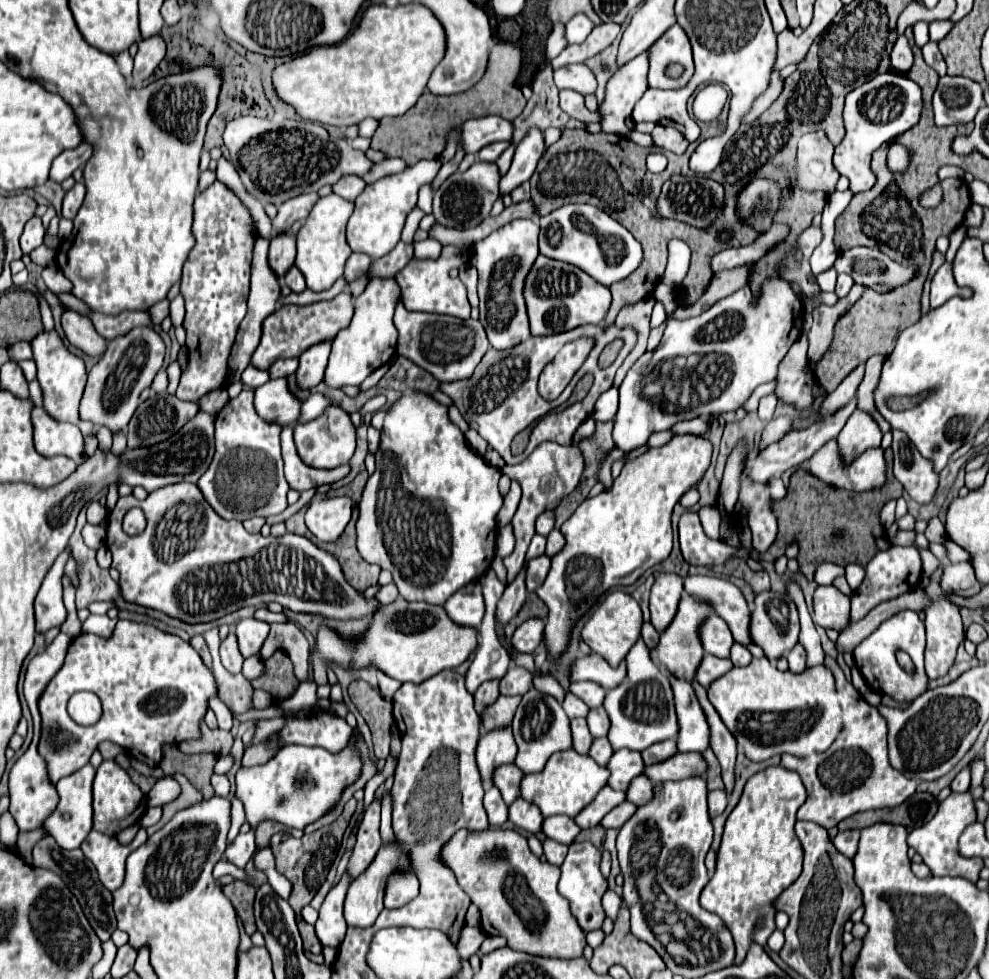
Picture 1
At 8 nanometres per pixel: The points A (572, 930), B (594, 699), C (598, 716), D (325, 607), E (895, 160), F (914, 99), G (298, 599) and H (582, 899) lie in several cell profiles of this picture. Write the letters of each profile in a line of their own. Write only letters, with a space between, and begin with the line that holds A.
A
B
C
D G
E
F
H

